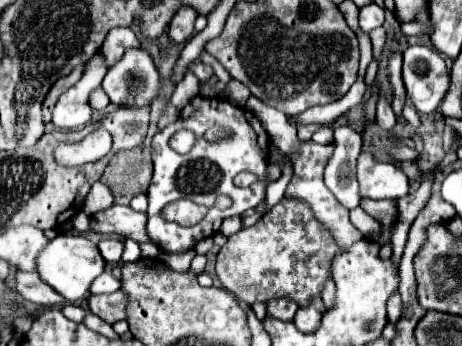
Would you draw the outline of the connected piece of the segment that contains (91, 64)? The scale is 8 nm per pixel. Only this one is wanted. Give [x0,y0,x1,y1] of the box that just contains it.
[53,55,107,131]

